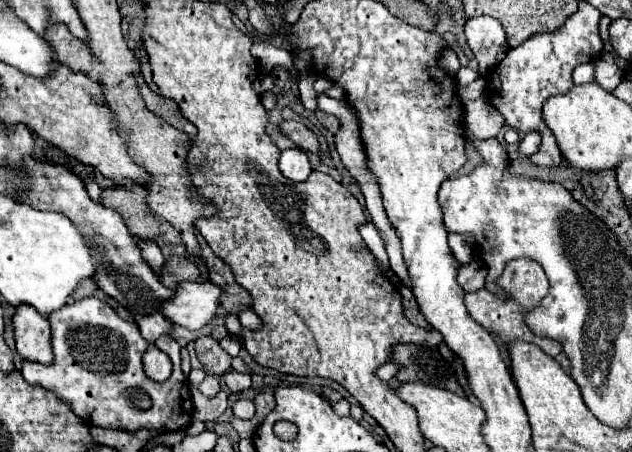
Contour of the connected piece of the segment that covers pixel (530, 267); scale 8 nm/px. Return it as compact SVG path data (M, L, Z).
M521 257L521 259L513 259L505 265L505 271L503 275L497 279L497 285L509 295L509 299L501 299L497 297L495 293L487 291L487 289L481 289L481 291L475 291L475 293L465 293L465 307L469 311L469 315L479 323L483 325L485 329L489 331L495 331L503 343L509 343L513 339L519 339L519 341L527 341L527 343L535 343L539 345L547 355L555 357L563 351L561 343L559 341L553 341L553 339L541 339L537 335L533 335L529 331L529 327L525 325L525 313L533 307L533 305L539 305L539 301L549 293L549 281L547 281L547 275L543 271L543 267L533 261L533 259L527 259L527 257Z

